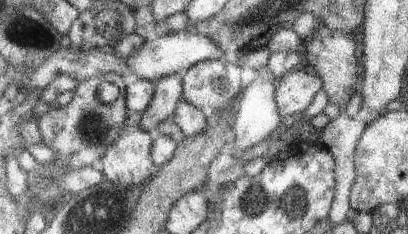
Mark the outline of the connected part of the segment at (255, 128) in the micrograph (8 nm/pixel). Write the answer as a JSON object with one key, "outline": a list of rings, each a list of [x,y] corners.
{"outline":[[[268,64],[262,66],[260,70],[254,70],[254,72],[256,72],[256,74],[254,74],[252,82],[246,86],[244,94],[240,96],[240,102],[238,102],[238,106],[236,106],[236,110],[234,110],[234,118],[232,118],[232,120],[234,120],[232,130],[238,134],[238,138],[236,138],[234,146],[232,146],[232,152],[234,152],[236,158],[238,158],[246,148],[256,146],[256,144],[262,144],[264,138],[270,136],[270,134],[278,128],[278,124],[284,120],[284,118],[280,116],[280,112],[278,112],[278,106],[276,106],[276,92],[278,92],[278,88],[276,88],[276,82],[274,82],[276,78],[272,76]]]}

